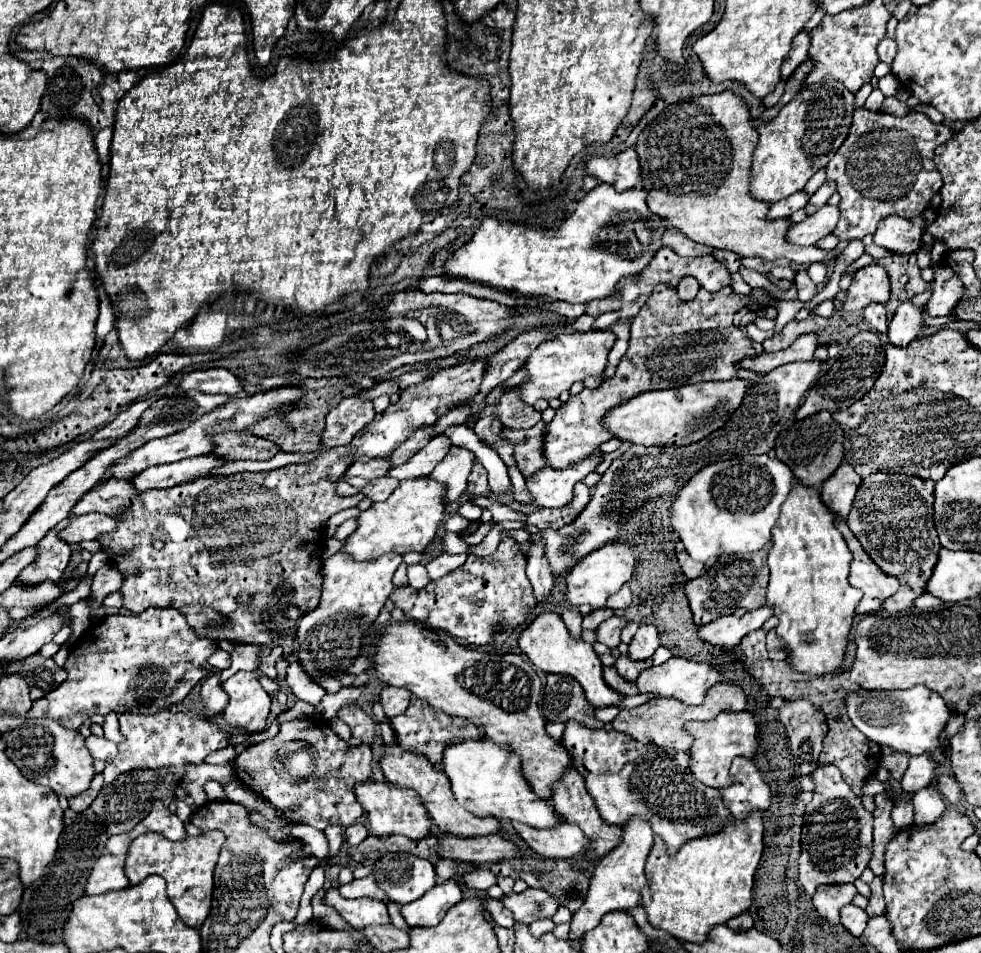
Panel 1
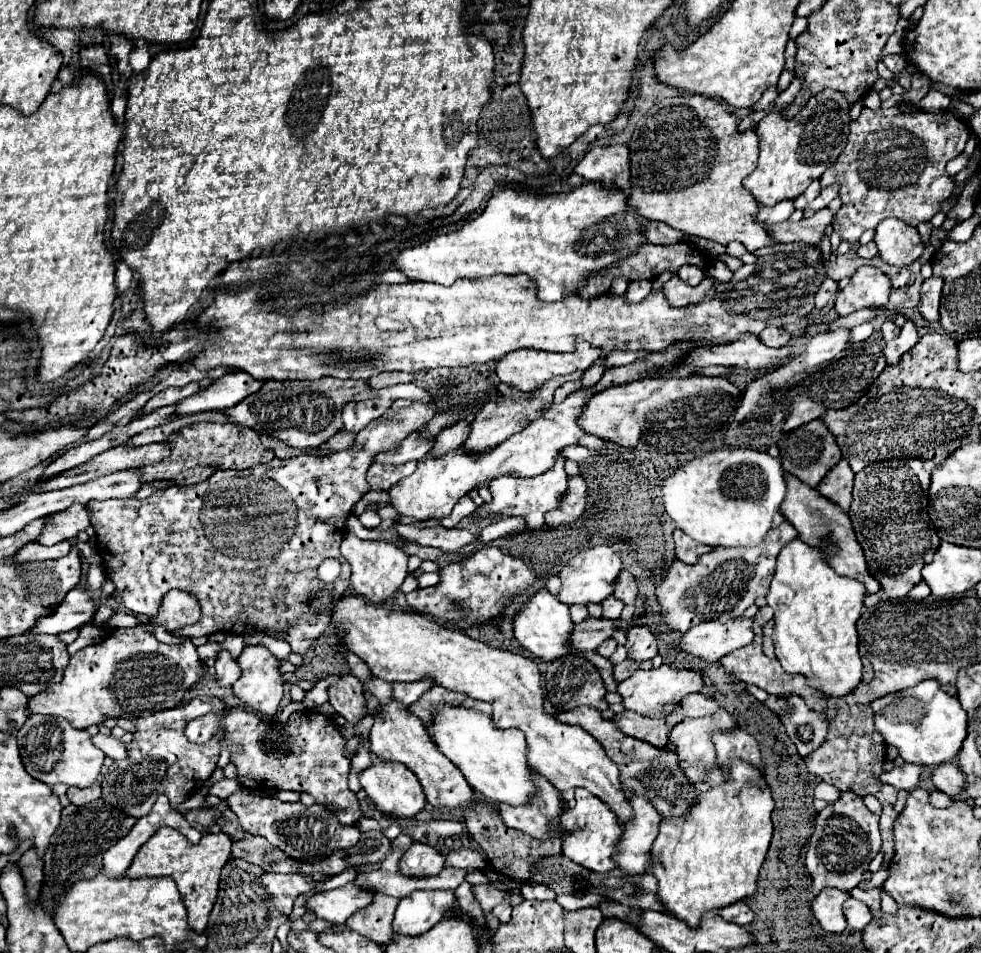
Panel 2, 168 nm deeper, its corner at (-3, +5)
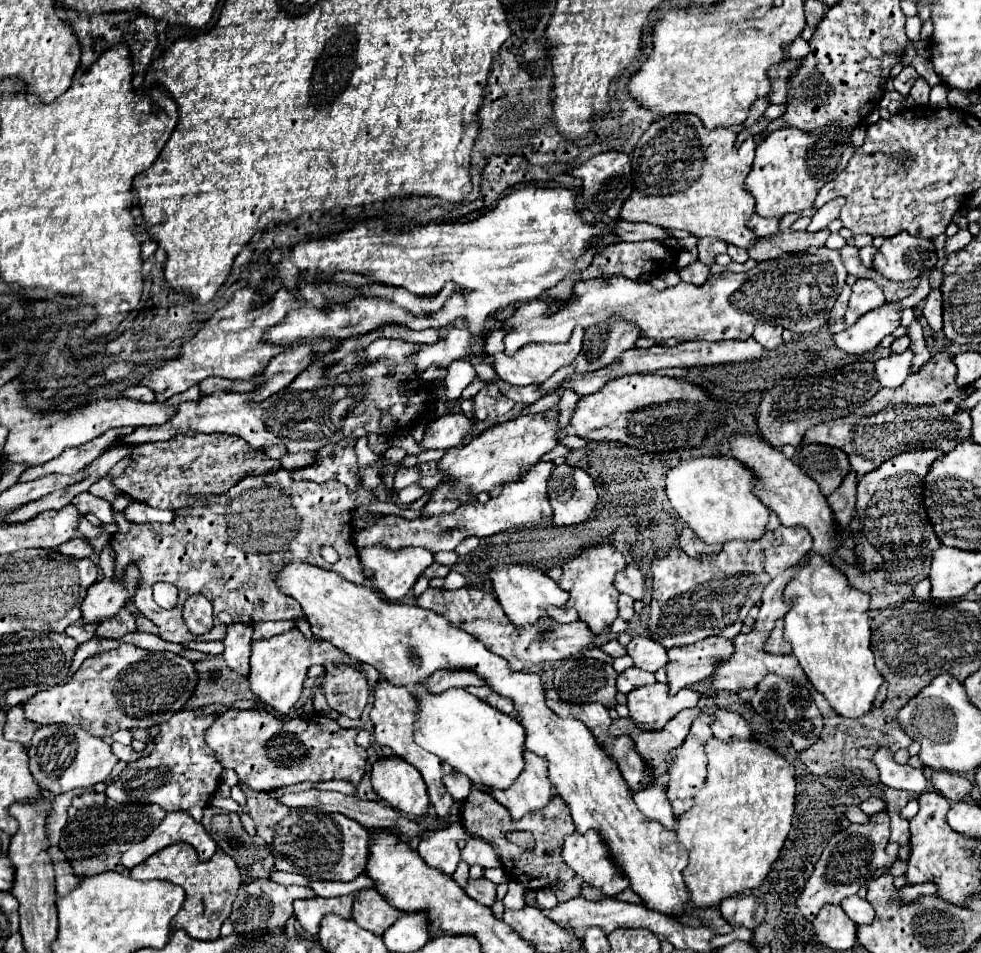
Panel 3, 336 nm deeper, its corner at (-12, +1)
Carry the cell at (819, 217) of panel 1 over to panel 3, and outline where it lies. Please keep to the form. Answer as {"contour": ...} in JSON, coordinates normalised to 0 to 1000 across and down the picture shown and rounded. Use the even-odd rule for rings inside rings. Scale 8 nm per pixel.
{"contour":[[[799,241],[799,243],[791,243],[787,248],[781,250],[773,250],[771,258],[762,262],[765,271],[777,275],[777,273],[785,273],[791,271],[799,264],[820,264],[824,258],[840,258],[842,252],[846,248],[846,241],[834,241],[834,243],[809,243],[809,241]]]}

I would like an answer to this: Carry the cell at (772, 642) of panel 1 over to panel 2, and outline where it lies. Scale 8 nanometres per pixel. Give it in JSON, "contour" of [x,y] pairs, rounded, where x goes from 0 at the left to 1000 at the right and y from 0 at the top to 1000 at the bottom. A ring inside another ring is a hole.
{"contour":[[[784,651],[784,653],[778,657],[778,684],[780,684],[784,690],[790,690],[788,672],[786,672],[786,661],[788,661],[788,653]]]}

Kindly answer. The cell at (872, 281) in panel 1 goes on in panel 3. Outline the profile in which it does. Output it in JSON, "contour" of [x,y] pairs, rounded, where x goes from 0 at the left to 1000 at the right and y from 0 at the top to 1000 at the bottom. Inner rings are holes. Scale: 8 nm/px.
{"contour":[[[875,292],[873,298],[869,300],[869,311],[866,311],[864,325],[860,329],[860,338],[864,342],[873,340],[877,332],[881,332],[883,327],[887,327],[891,323],[897,323],[899,319],[903,319],[903,313],[901,313],[901,306],[897,304],[897,300],[889,294]]]}

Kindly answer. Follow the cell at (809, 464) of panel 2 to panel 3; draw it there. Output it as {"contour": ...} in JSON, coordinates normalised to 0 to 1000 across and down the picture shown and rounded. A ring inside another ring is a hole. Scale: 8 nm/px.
{"contour":[[[818,466],[807,483],[820,493],[820,497],[834,506],[838,518],[842,520],[846,520],[866,495],[864,476],[850,468]]]}

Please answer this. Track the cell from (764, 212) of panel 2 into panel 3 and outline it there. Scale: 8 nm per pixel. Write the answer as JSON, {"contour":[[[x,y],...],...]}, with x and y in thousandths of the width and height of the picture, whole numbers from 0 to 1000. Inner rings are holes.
{"contour":[[[769,225],[769,229],[765,231],[765,239],[775,248],[783,248],[783,246],[789,246],[795,237],[795,229],[779,229],[779,227],[773,227]]]}

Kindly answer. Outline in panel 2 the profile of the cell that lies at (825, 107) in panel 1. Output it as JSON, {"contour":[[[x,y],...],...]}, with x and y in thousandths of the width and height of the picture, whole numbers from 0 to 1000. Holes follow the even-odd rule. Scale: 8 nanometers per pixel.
{"contour":[[[839,94],[827,103],[808,126],[800,126],[790,118],[782,120],[770,132],[774,143],[774,170],[757,189],[757,195],[774,216],[790,216],[796,210],[810,210],[851,170],[851,166],[855,166],[865,143],[865,115],[867,109],[863,109],[855,97]]]}

